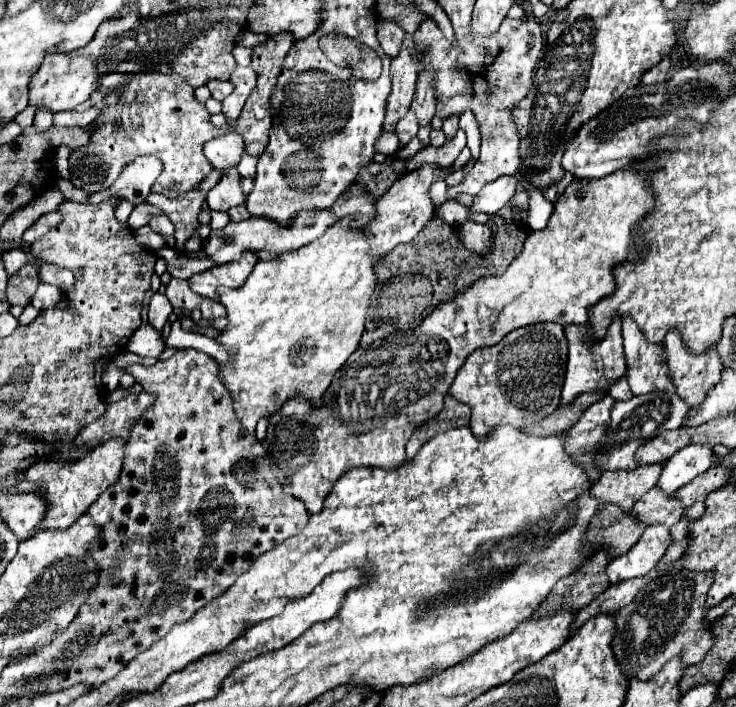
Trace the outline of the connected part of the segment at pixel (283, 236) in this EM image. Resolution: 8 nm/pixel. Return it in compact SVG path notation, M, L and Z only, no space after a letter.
M325 209L325 211L301 211L301 215L297 215L297 219L293 219L293 223L289 223L289 227L281 227L277 223L273 223L273 219L257 219L257 217L251 217L247 221L231 221L225 229L221 231L211 231L209 239L207 239L207 245L203 247L205 253L219 265L223 263L229 263L229 261L235 261L239 259L239 255L243 251L259 251L259 249L265 249L265 251L273 251L273 253L287 253L287 251L293 251L301 245L307 245L309 241L321 237L321 233L331 227L335 223L335 217L331 215L331 209Z

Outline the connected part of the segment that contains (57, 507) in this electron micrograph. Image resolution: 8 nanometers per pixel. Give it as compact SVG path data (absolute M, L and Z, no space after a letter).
M113 437L75 461L65 463L65 461L49 461L49 459L43 461L41 459L35 465L31 465L25 471L25 475L29 481L43 483L43 493L49 503L49 509L47 509L47 515L41 527L43 529L65 529L71 523L75 523L89 509L89 505L109 485L113 485L119 479L123 461L125 461L125 439Z

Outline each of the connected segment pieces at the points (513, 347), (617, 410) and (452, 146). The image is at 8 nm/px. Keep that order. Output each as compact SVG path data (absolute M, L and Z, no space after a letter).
M535 323L531 327L519 327L517 331L511 331L509 335L505 335L497 345L481 347L473 351L463 363L463 367L457 371L457 377L449 389L449 395L453 395L457 401L467 403L471 407L469 427L477 437L487 435L487 431L495 425L527 427L547 417L549 413L553 413L561 403L565 365L567 365L567 339L563 333L563 325Z
M651 391L645 395L635 395L627 401L617 401L611 411L611 423L605 433L605 437L599 441L599 447L595 451L597 463L601 471L607 469L633 469L635 467L635 453L641 447L641 443L655 437L659 431L665 429L679 429L687 417L687 403L679 399L675 393L663 393L663 391Z
M457 129L455 137L447 139L441 147L433 147L433 145L427 145L425 149L421 149L419 153L415 153L407 163L405 163L405 171L415 171L427 163L437 163L441 167L449 167L455 163L457 155L461 153L461 149L465 147L465 133L463 129Z

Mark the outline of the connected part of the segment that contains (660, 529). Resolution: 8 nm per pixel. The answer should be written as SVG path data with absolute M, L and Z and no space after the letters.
M663 523L649 525L641 539L623 555L611 559L607 565L609 583L619 583L623 579L633 579L649 573L659 559L665 555L667 547L673 543L669 527Z

